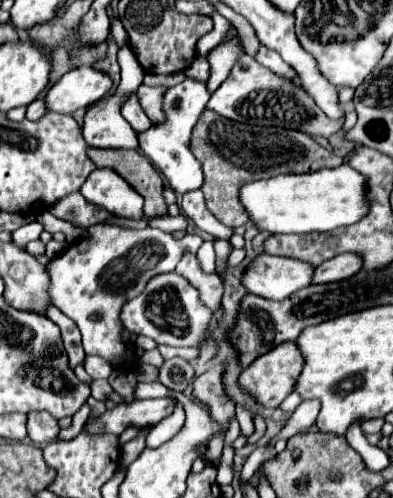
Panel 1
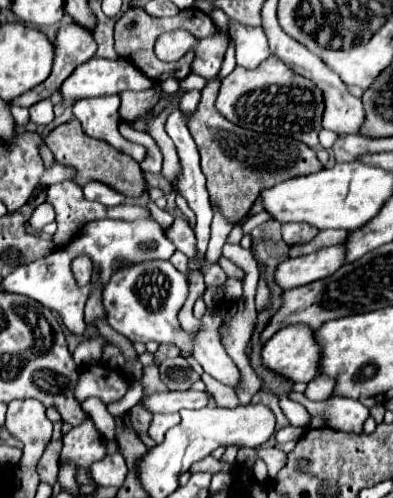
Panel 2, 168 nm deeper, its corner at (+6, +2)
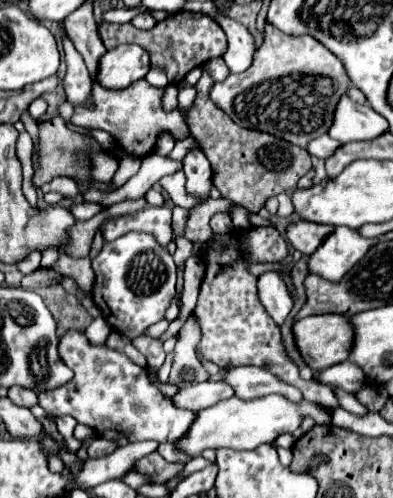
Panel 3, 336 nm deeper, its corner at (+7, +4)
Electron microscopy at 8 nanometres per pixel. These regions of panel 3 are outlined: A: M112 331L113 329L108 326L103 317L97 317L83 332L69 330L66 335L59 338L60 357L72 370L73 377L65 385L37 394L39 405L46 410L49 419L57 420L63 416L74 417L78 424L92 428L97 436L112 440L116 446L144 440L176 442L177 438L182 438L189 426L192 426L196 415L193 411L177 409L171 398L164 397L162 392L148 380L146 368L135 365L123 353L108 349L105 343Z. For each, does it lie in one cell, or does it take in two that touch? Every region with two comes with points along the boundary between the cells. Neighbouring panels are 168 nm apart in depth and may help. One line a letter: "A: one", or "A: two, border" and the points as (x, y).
A: two, border (83, 332), (85, 338), (91, 344), (104, 345)

